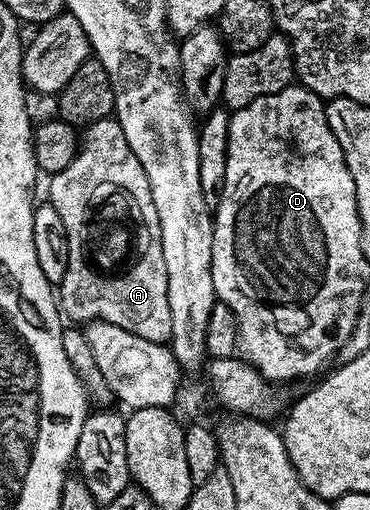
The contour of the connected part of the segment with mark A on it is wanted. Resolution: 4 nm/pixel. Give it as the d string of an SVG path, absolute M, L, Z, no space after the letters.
M116 118L100 119L84 128L79 150L71 165L59 174L52 176L49 182L48 202L63 217L63 225L67 228L69 256L67 257L67 273L63 273L63 281L59 285L59 307L70 320L82 321L101 320L114 323L149 341L168 344L171 340L171 305L167 305L167 264L163 261L163 237L159 229L159 213L155 213L155 201L151 201L151 185L147 181L147 173L143 165L139 165L139 157L131 153L131 145L127 145L127 137L123 137L123 129L117 124Z

